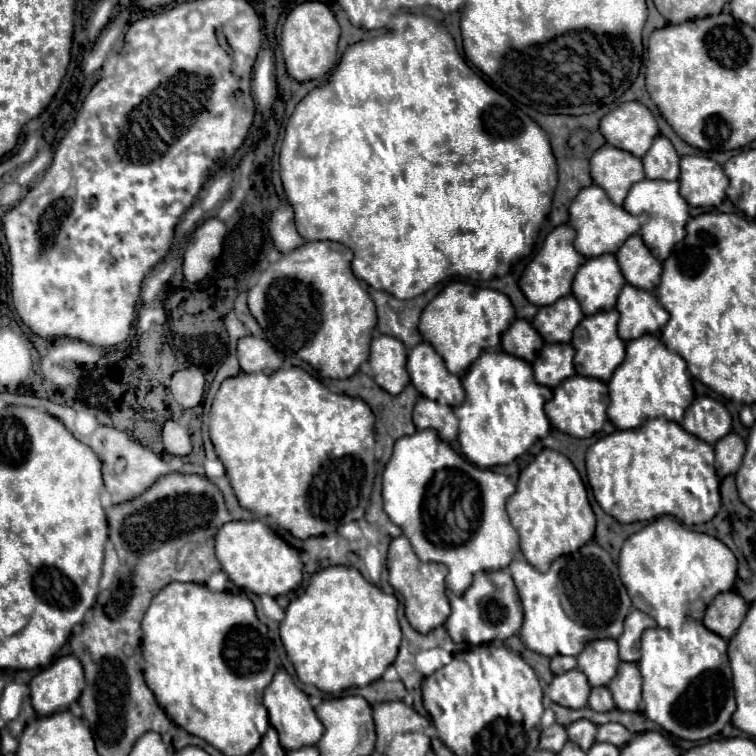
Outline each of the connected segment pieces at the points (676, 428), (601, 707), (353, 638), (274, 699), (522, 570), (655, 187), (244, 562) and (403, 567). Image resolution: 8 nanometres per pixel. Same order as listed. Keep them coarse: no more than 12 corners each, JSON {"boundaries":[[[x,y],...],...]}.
{"boundaries":[[[655,418],[587,450],[605,514],[719,512],[713,446]],[[605,686],[591,688],[589,708],[613,710],[613,696]],[[351,566],[315,572],[279,630],[299,682],[379,680],[397,606]],[[285,670],[265,688],[285,750],[315,746],[323,724]],[[595,540],[507,570],[519,636],[549,658],[621,636],[631,600]],[[641,180],[623,208],[649,216],[645,246],[661,262],[685,238],[677,182]],[[227,522],[215,554],[247,592],[301,586],[301,558],[265,522]],[[391,542],[389,584],[421,634],[449,618],[447,568]]]}

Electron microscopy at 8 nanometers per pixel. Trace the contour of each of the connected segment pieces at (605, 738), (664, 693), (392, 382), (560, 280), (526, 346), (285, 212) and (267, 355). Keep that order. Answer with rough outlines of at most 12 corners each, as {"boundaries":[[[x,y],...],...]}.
{"boundaries":[[[621,724],[597,726],[597,742],[621,748],[631,732]],[[699,620],[641,638],[643,714],[705,740],[735,712],[727,642]],[[385,334],[371,342],[375,382],[397,396],[409,384],[407,350]],[[557,226],[525,268],[519,288],[547,306],[571,294],[585,258],[575,232]],[[527,320],[501,338],[511,356],[533,362],[543,340]],[[279,206],[271,214],[269,234],[275,248],[287,254],[303,244],[293,208]],[[261,338],[237,344],[241,370],[271,374],[283,360]]]}

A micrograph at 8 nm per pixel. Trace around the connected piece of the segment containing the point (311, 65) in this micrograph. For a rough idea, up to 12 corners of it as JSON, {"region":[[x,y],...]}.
{"region":[[323,2],[295,6],[283,24],[289,76],[335,66],[337,18]]}

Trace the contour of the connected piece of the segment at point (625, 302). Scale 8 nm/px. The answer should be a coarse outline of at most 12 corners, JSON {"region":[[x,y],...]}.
{"region":[[625,284],[615,308],[621,340],[669,320],[651,292]]}

